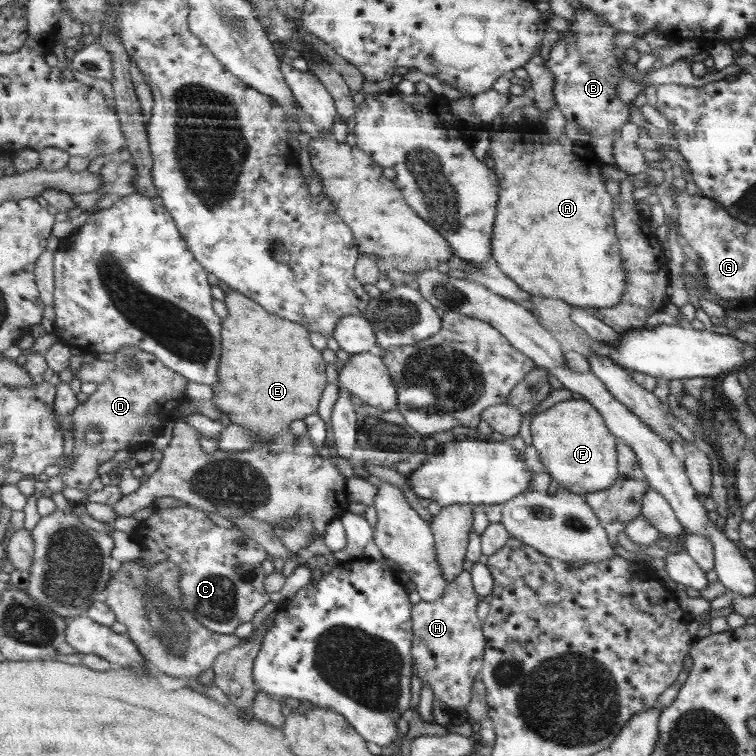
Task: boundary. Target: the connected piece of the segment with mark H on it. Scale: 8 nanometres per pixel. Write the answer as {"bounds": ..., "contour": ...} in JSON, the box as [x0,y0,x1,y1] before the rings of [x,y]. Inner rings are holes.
{"bounds":[411,571,487,716],"contour":[[[464,571],[448,584],[444,594],[434,602],[420,601],[411,611],[414,632],[411,653],[416,658],[416,676],[428,684],[434,700],[446,706],[451,716],[466,708],[472,700],[472,684],[483,668],[487,640],[482,636],[482,622],[476,618],[478,596],[470,572]]]}

